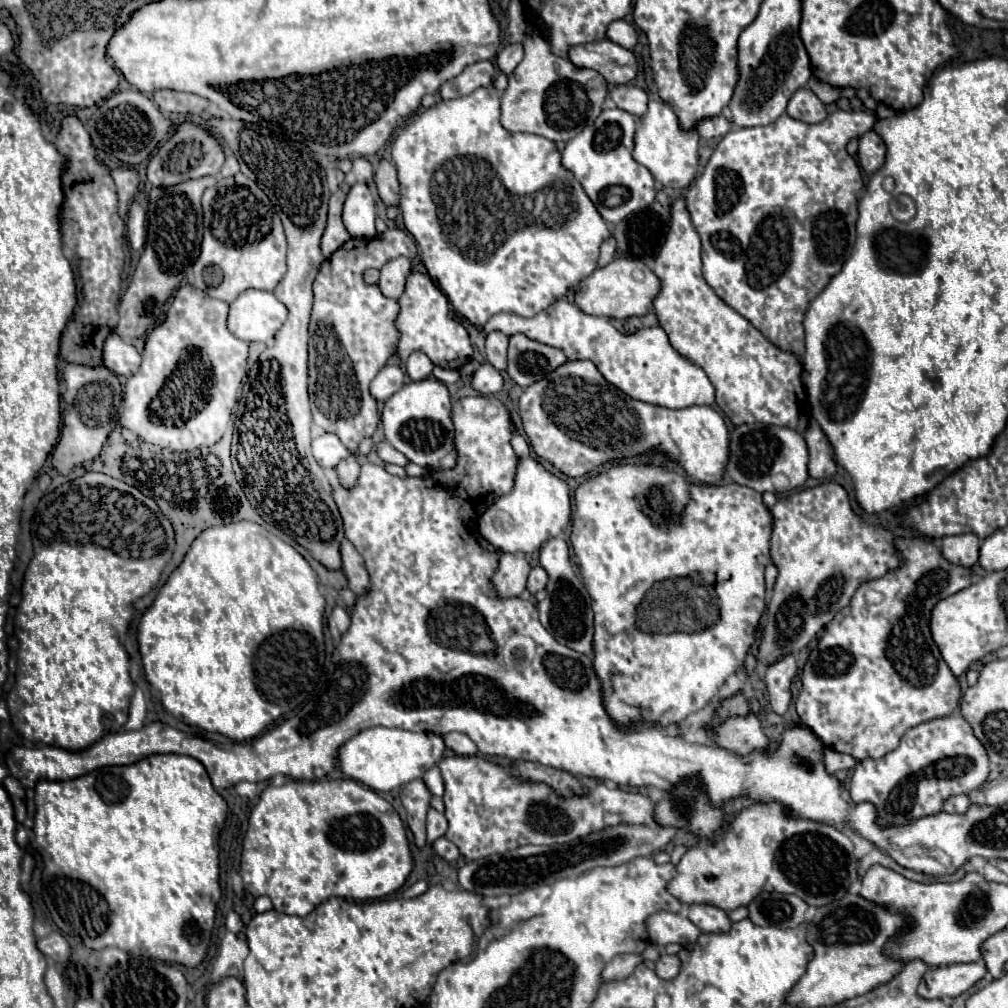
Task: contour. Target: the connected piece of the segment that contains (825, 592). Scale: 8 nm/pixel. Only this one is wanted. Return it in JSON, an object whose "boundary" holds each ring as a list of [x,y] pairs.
{"boundary":[[[823,483],[779,499],[771,515],[771,557],[779,575],[761,625],[757,659],[763,665],[773,665],[785,655],[797,655],[849,605],[861,583],[899,565],[891,531],[859,519],[851,509],[847,491],[837,483]]]}

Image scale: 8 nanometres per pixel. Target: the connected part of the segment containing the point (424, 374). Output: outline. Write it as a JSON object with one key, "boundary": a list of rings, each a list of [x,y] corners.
{"boundary":[[[421,351],[411,353],[409,359],[407,359],[407,363],[405,363],[407,375],[409,375],[413,381],[423,381],[423,379],[427,379],[427,377],[431,375],[433,367],[435,367],[435,365],[431,363],[431,359],[429,359],[425,353],[421,353]]]}

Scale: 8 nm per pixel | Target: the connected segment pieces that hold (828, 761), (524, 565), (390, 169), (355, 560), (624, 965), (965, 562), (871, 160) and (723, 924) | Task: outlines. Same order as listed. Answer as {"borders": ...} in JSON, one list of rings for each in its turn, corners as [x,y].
{"borders":[[[[823,749],[823,761],[829,775],[835,775],[839,769],[853,769],[857,763],[851,755],[843,755],[833,749]]],[[[503,553],[499,559],[499,569],[493,575],[495,589],[499,597],[517,597],[525,589],[527,577],[529,577],[529,563],[525,557],[517,557],[511,553]]],[[[381,159],[375,167],[375,185],[381,201],[385,205],[399,205],[399,181],[393,163]]],[[[345,539],[341,541],[341,569],[347,577],[347,585],[355,595],[361,595],[369,585],[369,575],[363,563],[363,557],[357,549]]],[[[625,953],[617,955],[609,965],[603,969],[603,981],[613,981],[613,979],[625,979],[633,973],[633,969],[643,963],[643,955],[639,953]]],[[[975,533],[951,535],[951,537],[943,537],[941,541],[943,557],[963,567],[973,567],[979,561],[979,547],[981,547],[981,541]]],[[[875,131],[861,135],[859,139],[859,163],[865,173],[875,173],[885,163],[885,143]]],[[[691,905],[689,919],[703,933],[727,933],[731,929],[731,921],[729,921],[727,913],[713,905]]]]}

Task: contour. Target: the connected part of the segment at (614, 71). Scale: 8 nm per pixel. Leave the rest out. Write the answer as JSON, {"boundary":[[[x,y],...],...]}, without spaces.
{"boundary":[[[609,39],[573,47],[569,51],[569,61],[577,67],[595,69],[605,77],[609,85],[627,85],[639,73],[637,57],[633,55],[633,51]]]}

